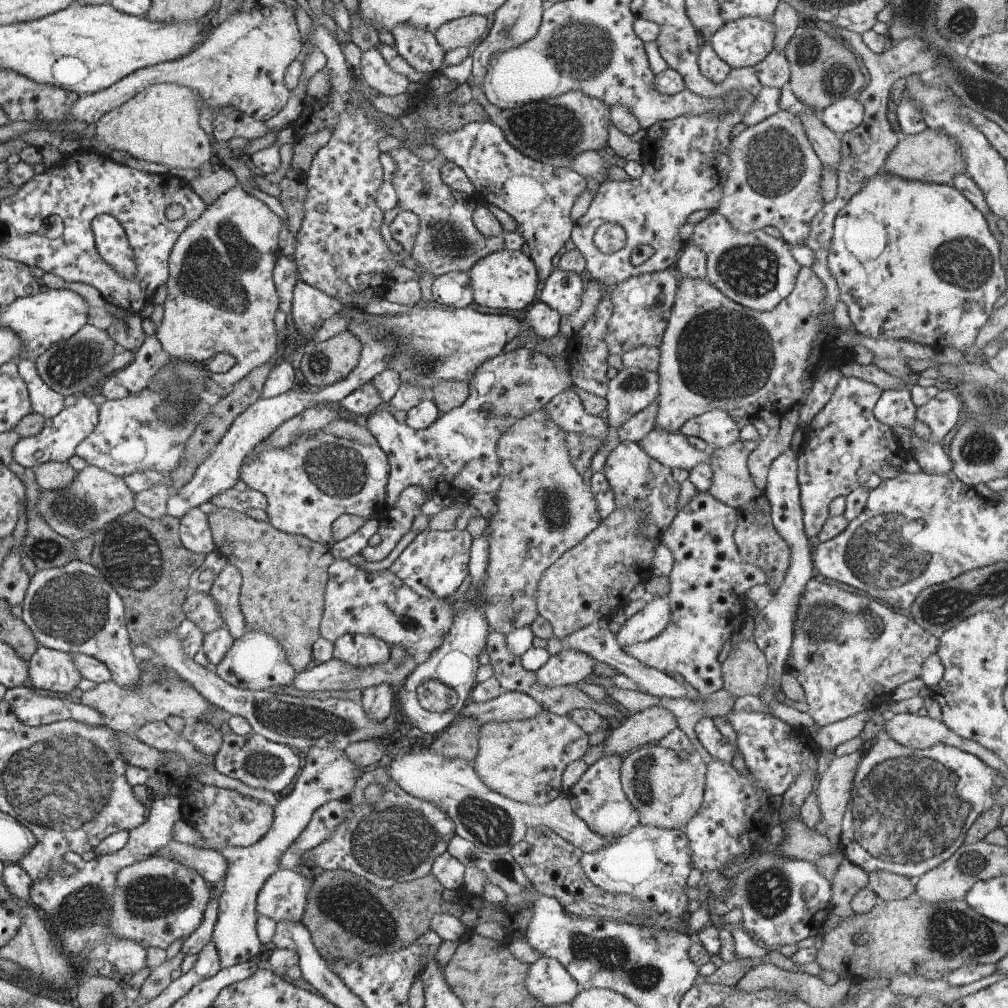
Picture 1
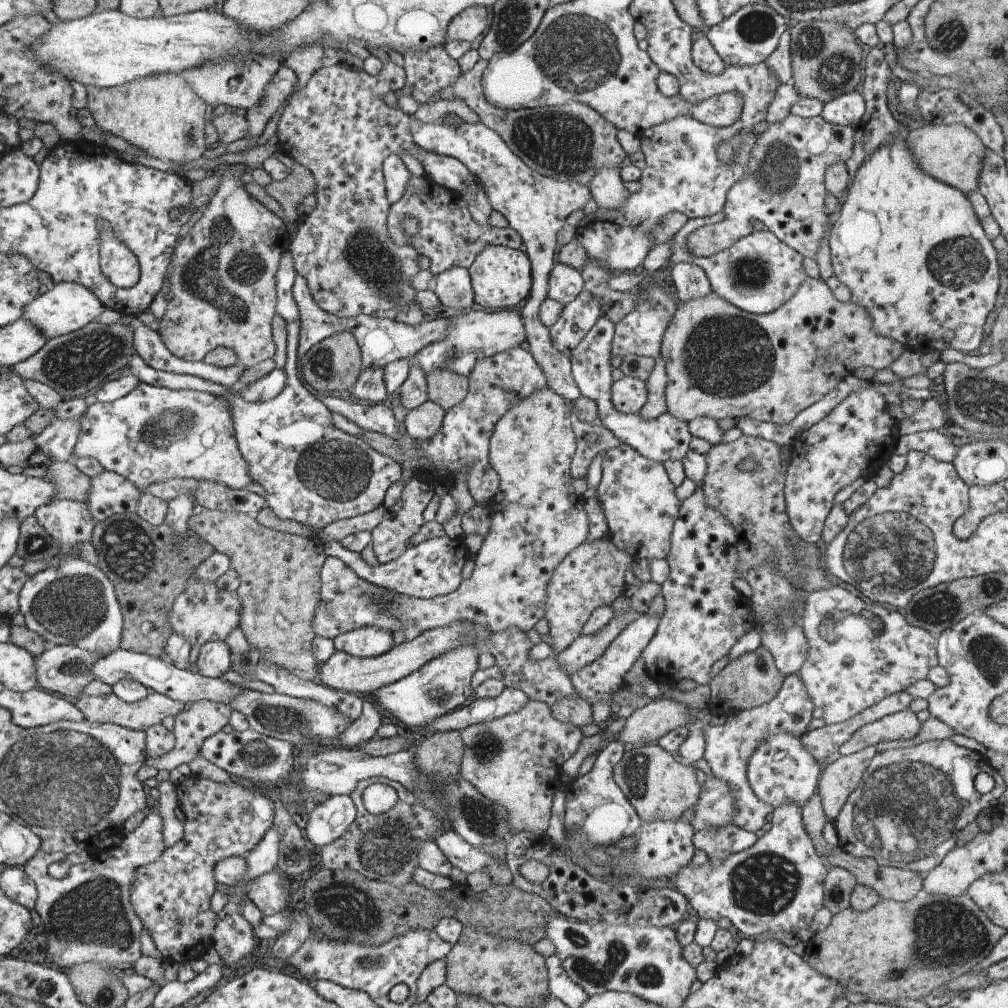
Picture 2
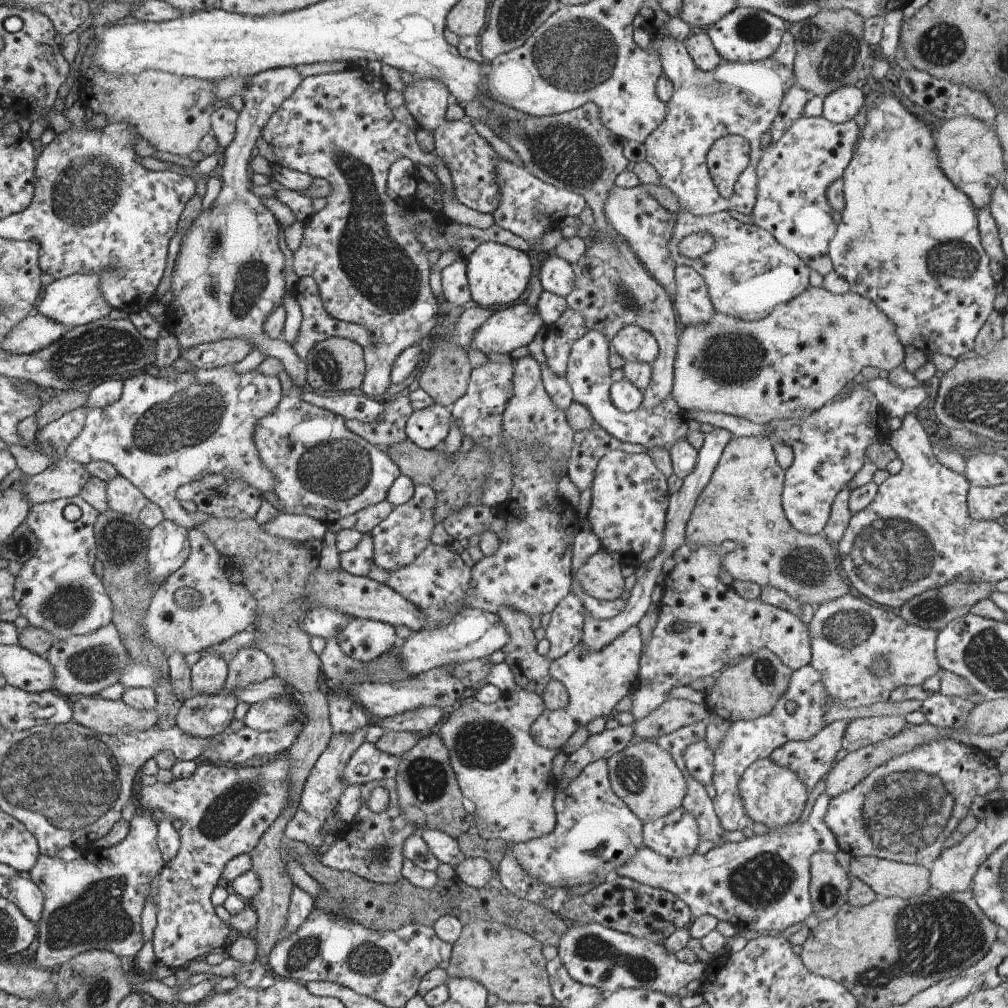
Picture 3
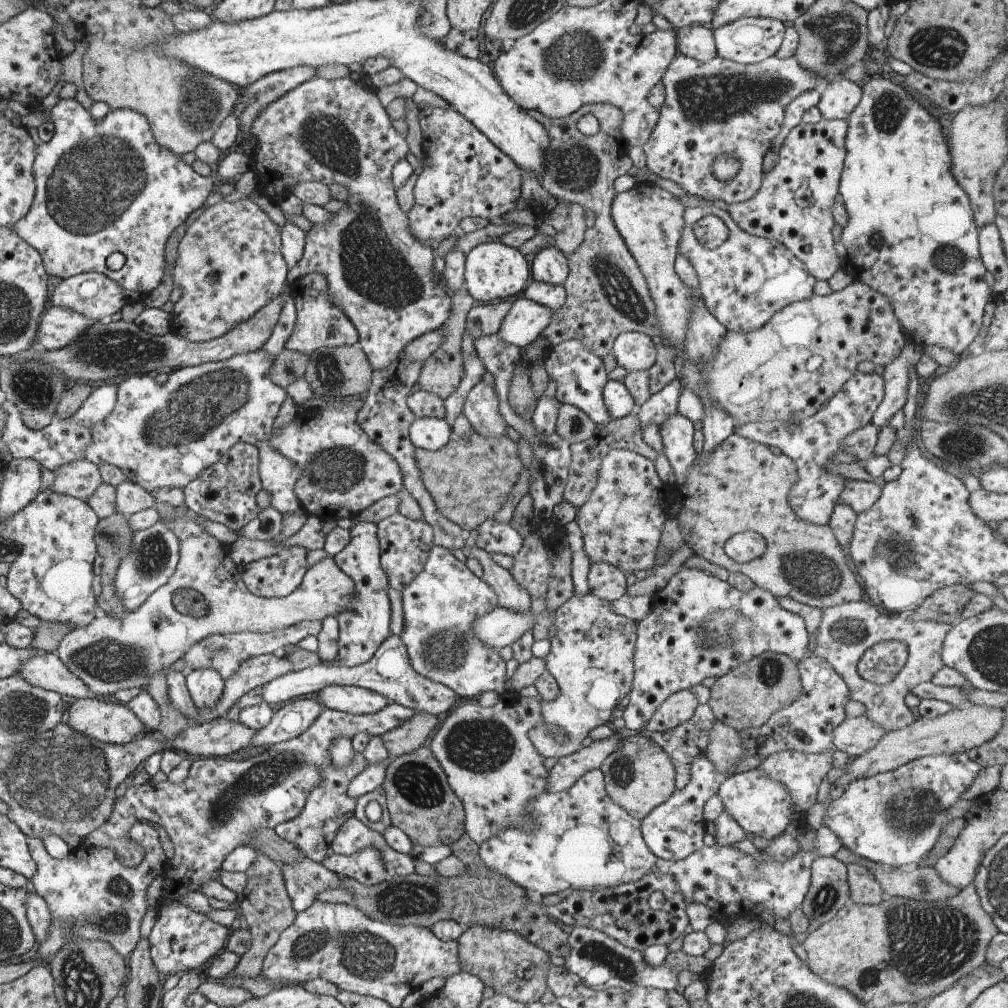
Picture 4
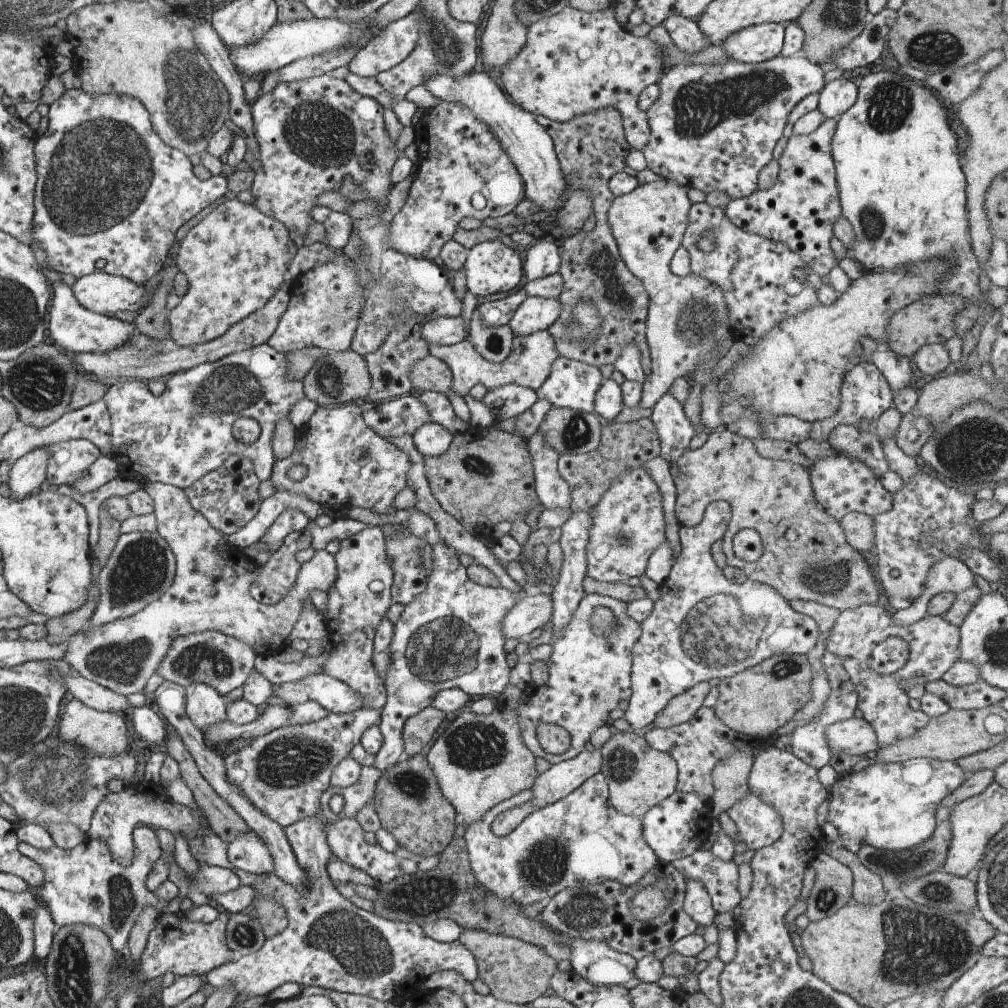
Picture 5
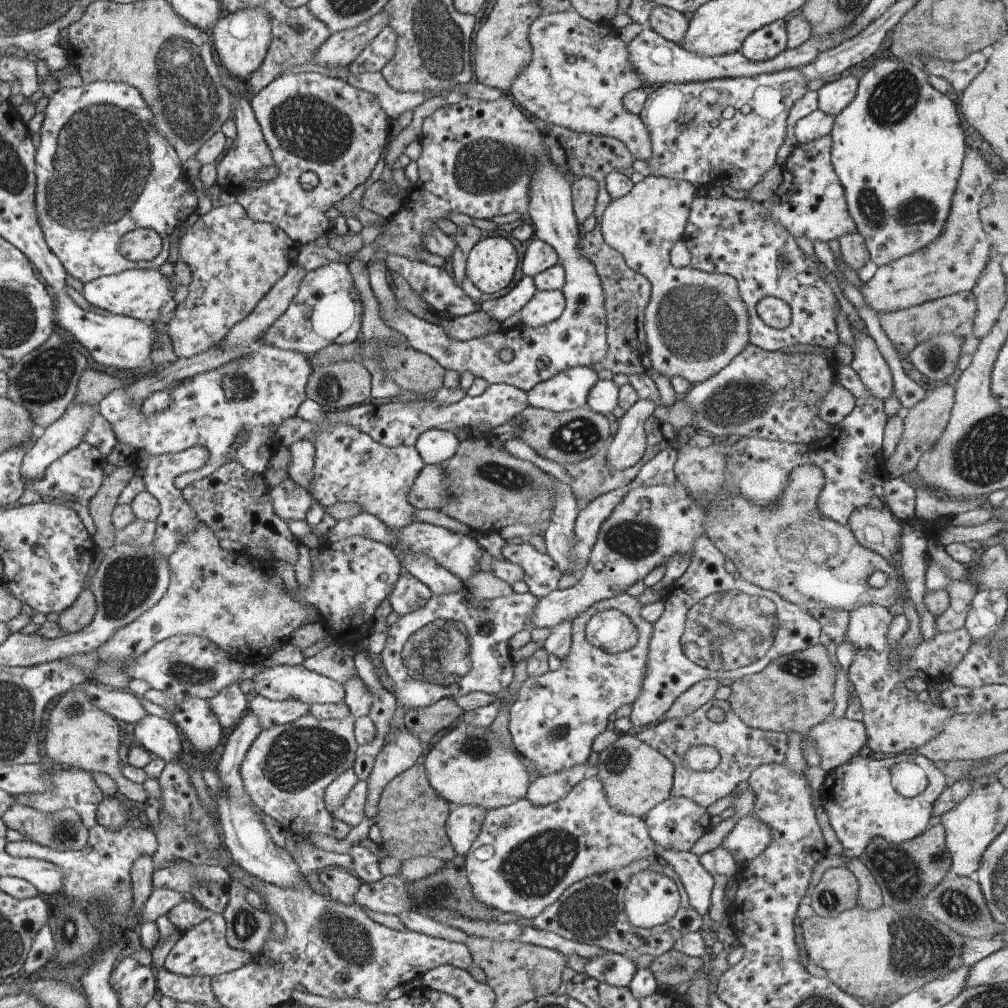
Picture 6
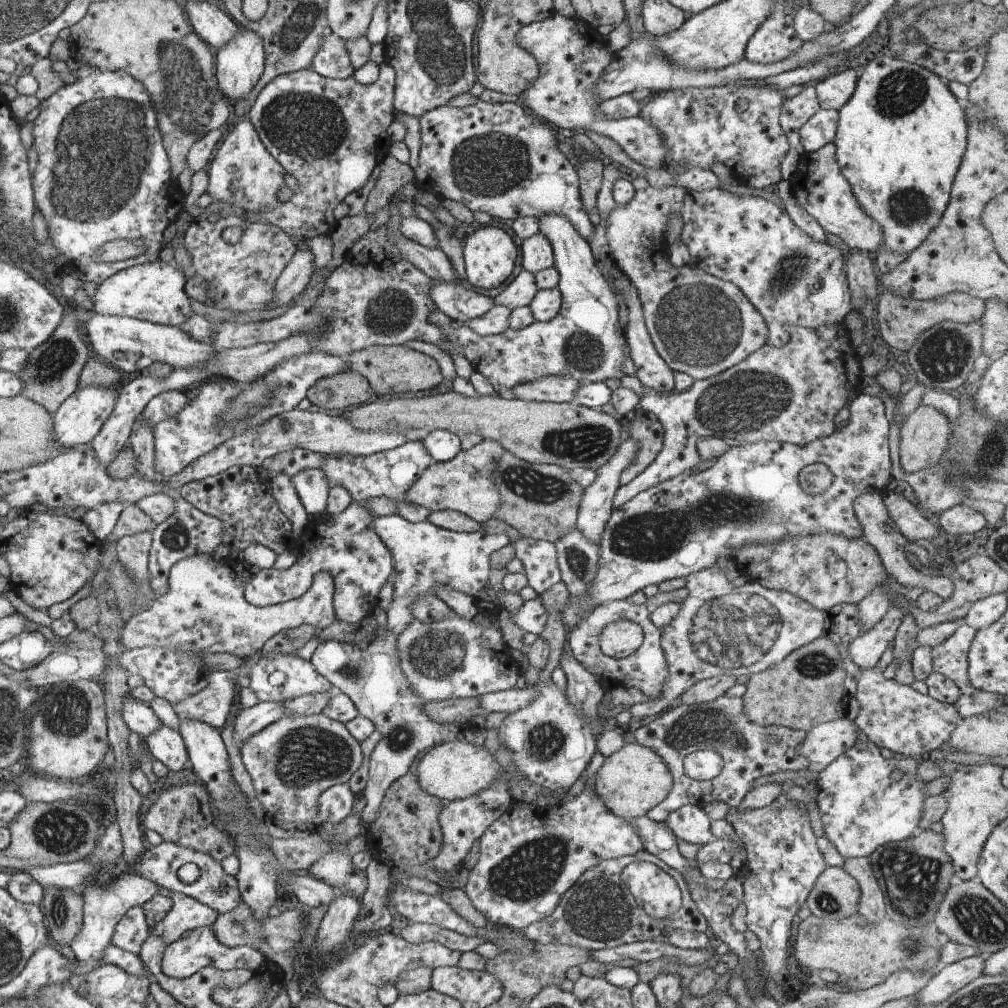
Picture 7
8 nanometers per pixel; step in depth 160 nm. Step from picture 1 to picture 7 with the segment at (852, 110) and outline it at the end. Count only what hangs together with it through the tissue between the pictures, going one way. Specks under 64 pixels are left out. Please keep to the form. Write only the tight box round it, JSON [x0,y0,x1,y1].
[815,69,857,111]

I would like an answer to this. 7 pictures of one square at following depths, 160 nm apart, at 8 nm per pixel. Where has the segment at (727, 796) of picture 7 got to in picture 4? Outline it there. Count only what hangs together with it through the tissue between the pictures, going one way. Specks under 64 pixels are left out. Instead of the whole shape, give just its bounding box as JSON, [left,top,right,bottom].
[650,703,717,789]

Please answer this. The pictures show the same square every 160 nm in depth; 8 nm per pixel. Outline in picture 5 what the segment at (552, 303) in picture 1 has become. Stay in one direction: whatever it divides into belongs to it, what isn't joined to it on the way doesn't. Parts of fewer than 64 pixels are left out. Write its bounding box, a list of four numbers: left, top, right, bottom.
[523,237,561,281]

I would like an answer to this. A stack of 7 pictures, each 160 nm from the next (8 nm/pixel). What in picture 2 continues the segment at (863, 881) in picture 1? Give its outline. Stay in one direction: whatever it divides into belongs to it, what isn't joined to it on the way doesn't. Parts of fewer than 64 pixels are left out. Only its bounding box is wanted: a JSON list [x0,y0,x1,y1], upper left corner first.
[823,865,857,915]

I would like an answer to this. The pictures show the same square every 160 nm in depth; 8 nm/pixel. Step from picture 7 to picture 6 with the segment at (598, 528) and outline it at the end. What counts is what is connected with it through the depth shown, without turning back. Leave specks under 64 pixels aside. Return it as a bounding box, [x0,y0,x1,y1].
[606,399,655,471]

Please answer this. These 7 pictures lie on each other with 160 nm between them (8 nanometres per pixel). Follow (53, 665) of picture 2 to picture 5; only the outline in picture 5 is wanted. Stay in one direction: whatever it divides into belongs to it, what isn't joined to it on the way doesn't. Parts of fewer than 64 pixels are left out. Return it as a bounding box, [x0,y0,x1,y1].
[63,481,338,696]

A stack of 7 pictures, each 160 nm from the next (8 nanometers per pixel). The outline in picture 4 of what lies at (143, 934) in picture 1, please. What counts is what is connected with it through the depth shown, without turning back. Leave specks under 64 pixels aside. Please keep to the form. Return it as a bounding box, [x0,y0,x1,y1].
[82,703,417,974]

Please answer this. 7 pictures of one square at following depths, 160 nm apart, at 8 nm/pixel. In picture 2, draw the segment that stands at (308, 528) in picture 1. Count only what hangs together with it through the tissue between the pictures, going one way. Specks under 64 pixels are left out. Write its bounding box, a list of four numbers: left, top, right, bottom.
[130,254,403,529]

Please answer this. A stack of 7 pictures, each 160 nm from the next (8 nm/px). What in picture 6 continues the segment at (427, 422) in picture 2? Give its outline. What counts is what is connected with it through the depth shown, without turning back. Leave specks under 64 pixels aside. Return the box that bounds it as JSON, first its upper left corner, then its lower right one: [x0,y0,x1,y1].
[415,429,459,465]

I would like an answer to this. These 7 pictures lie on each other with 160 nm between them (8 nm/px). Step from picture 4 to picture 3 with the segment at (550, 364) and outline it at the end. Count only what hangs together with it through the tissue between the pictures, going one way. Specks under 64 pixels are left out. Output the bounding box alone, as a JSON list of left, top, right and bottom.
[564,330,689,453]

